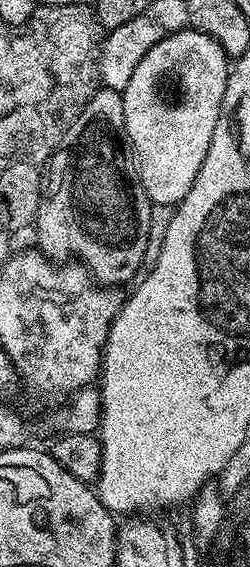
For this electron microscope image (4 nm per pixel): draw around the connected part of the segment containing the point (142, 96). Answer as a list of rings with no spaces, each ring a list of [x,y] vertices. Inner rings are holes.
[[[195,30],[175,32],[162,38],[162,42],[150,46],[150,50],[146,50],[146,58],[138,62],[122,93],[126,110],[124,129],[128,132],[128,140],[136,156],[140,181],[153,204],[175,206],[186,198],[186,194],[190,194],[190,186],[194,186],[194,178],[198,178],[198,170],[202,170],[202,162],[206,162],[206,150],[210,150],[214,126],[218,126],[229,71],[230,58],[222,46],[218,46],[214,38]]]

